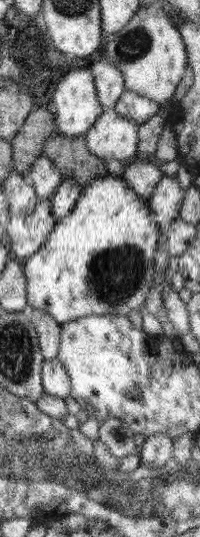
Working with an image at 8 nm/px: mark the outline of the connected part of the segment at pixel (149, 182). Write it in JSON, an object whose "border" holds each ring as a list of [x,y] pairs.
{"border":[[[149,161],[127,163],[121,177],[142,198],[149,198],[164,174],[159,165]]]}

